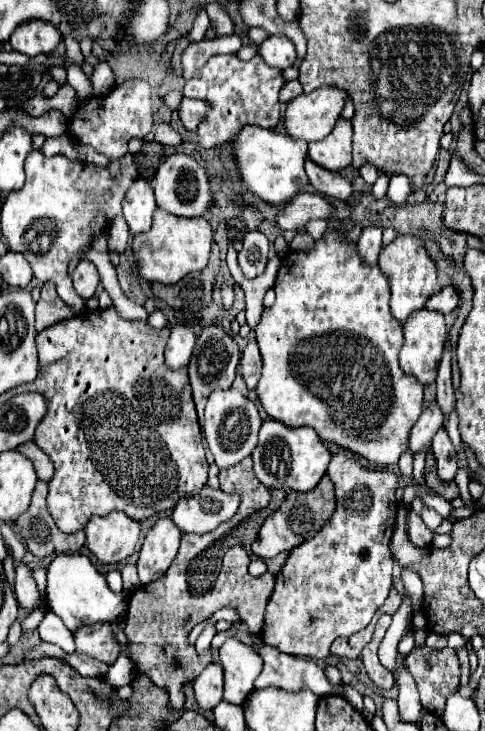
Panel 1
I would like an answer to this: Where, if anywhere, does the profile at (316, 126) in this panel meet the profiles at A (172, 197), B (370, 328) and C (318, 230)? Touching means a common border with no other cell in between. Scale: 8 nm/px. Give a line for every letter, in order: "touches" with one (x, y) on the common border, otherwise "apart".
A: apart
B: apart
C: apart

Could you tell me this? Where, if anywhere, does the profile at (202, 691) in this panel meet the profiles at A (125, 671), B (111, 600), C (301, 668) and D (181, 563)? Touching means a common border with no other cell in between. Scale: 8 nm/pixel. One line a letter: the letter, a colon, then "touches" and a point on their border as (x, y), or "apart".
A: apart
B: apart
C: apart
D: touches (198, 673)

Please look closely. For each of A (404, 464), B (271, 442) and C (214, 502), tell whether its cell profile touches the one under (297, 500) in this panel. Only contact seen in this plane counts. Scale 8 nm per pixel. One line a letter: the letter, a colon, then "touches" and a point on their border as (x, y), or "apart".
A: apart
B: touches (309, 490)
C: apart

